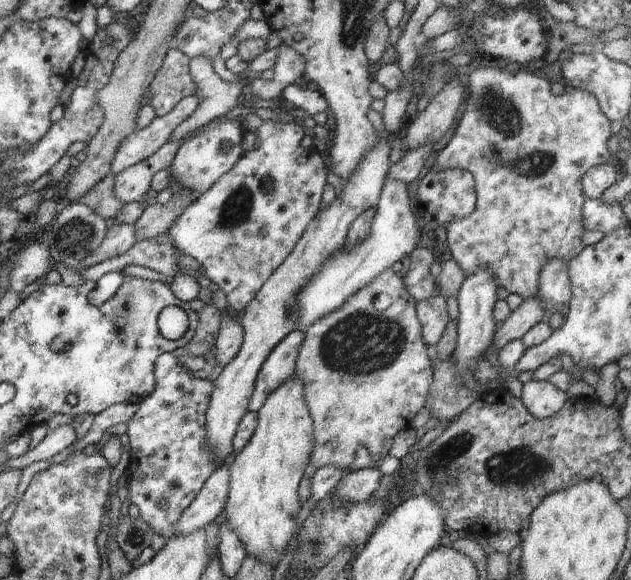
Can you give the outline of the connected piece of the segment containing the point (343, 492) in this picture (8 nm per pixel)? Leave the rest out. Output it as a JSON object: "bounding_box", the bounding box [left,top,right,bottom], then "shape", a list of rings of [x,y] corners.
{"bounding_box":[330,468,383,502],"shape":[[[377,468],[355,470],[341,476],[341,480],[332,489],[330,495],[339,498],[341,502],[365,502],[378,490],[382,478],[383,475]]]}

